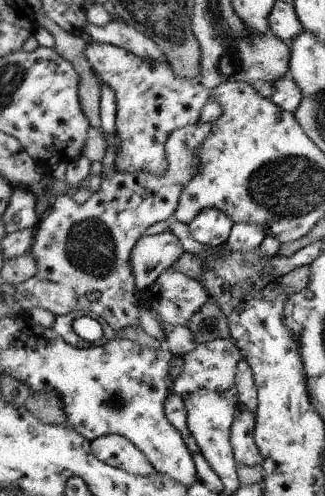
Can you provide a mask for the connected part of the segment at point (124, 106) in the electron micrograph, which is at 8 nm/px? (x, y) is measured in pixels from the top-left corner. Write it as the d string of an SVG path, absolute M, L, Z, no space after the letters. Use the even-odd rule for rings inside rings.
M92 43L87 47L86 56L95 73L103 80L103 84L107 83L117 95L116 128L122 142L116 158L117 169L126 174L151 172L153 175L165 177L170 170L167 149L170 137L176 131L200 122L202 108L210 101L214 101L210 89L204 87L198 78L178 76L168 60L148 60L113 44Z

